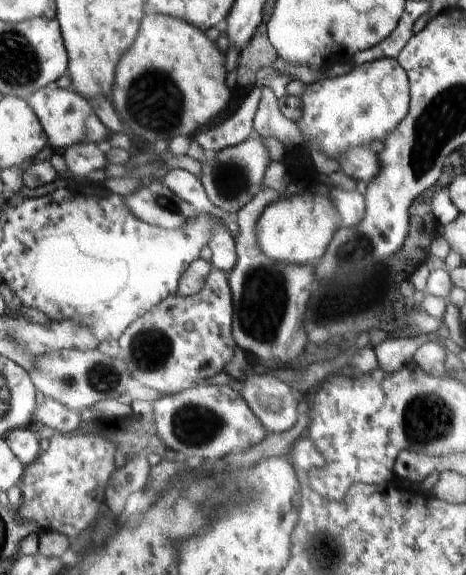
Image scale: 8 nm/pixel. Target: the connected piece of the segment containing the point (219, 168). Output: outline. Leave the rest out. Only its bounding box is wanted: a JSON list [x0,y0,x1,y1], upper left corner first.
[199,132,271,216]

